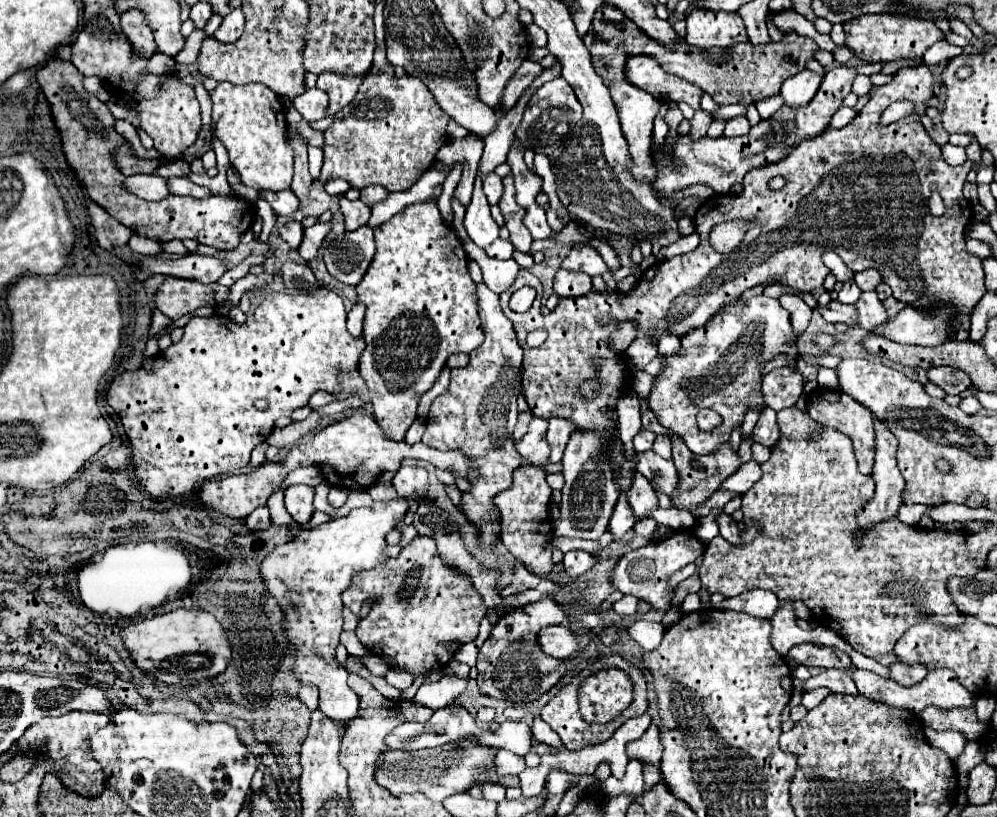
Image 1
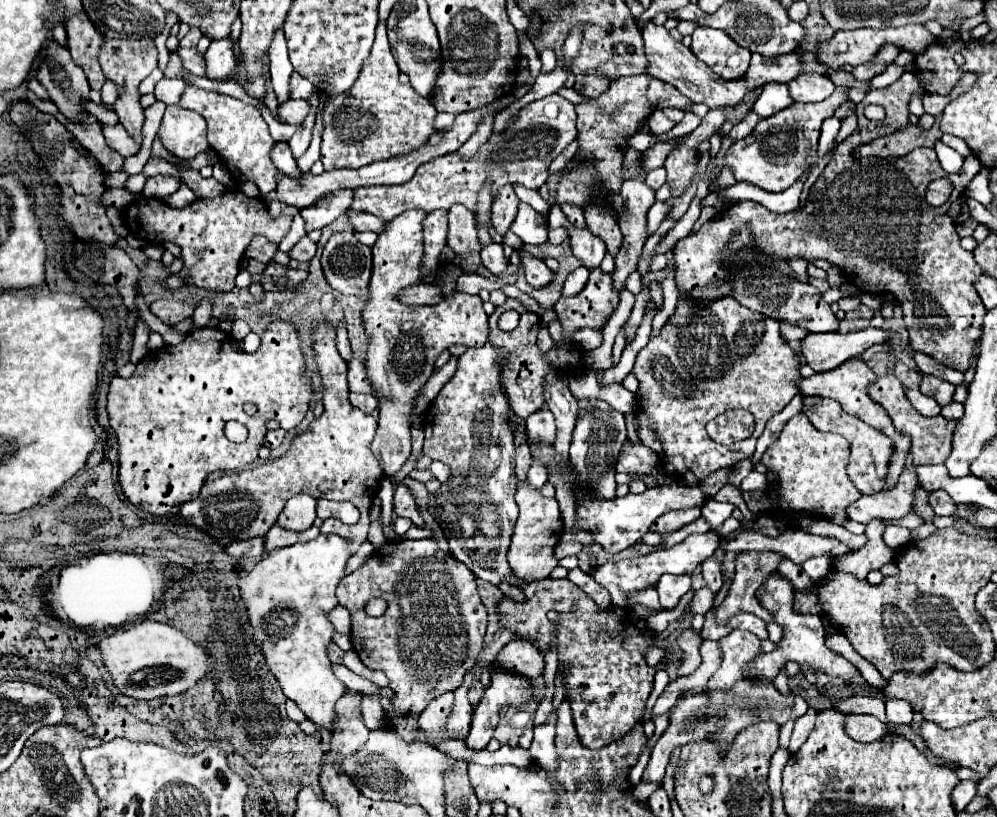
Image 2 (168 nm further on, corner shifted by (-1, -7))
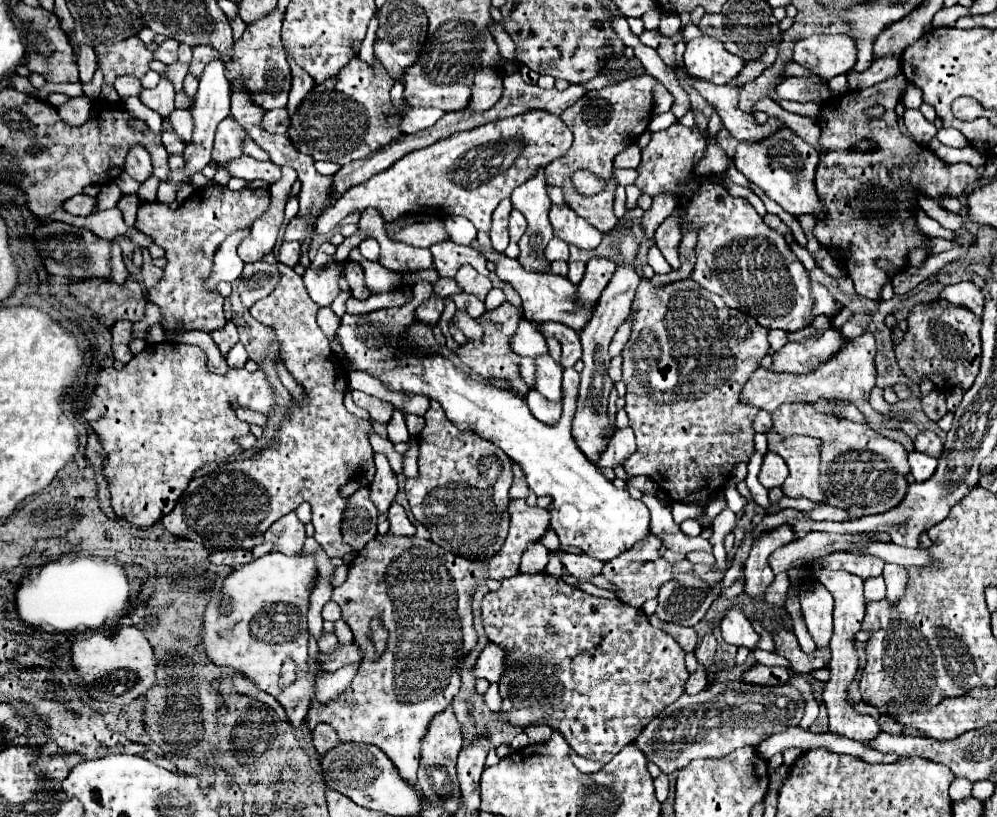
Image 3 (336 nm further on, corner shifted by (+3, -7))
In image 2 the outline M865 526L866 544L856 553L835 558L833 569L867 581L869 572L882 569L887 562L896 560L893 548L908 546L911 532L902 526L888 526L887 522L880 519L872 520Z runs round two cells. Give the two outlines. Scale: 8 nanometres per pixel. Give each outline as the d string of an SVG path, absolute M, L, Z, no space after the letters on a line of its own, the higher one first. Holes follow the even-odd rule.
M872 520L865 525L866 544L856 553L850 553L833 561L833 569L837 572L854 575L855 579L867 581L869 572L882 569L884 564L896 560L893 548L884 544L882 535L888 527L887 522Z
M888 526L883 532L882 539L889 548L898 548L910 544L910 530L902 526Z

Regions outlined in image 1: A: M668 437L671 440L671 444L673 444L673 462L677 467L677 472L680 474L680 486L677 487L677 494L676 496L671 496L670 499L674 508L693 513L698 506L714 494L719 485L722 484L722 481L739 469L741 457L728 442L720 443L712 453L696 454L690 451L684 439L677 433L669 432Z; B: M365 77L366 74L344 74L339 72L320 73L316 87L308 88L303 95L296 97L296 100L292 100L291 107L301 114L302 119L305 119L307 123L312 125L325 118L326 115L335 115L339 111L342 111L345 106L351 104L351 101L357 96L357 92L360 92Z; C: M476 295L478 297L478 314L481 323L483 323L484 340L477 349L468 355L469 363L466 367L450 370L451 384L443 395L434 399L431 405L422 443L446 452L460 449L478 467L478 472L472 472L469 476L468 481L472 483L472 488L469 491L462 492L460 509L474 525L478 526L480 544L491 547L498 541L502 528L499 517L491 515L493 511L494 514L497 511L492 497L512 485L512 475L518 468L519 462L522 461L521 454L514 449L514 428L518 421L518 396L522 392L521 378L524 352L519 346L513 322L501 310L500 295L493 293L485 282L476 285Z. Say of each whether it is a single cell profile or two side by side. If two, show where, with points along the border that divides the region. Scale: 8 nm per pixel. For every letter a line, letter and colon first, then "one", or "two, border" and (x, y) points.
A: one
B: two, border (316, 87), (328, 95), (327, 114)
C: one

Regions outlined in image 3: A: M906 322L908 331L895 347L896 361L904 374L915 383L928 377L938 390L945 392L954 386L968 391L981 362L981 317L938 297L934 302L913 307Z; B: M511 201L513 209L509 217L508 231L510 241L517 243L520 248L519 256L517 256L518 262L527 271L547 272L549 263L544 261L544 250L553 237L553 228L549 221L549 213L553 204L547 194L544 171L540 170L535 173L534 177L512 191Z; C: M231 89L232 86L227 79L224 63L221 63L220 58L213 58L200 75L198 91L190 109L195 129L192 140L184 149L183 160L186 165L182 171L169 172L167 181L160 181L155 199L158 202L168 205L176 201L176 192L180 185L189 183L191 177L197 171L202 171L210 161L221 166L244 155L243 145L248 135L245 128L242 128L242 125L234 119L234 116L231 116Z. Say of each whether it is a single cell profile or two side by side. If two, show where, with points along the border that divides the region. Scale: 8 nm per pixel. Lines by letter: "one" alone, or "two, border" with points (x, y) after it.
A: one
B: two, border (513, 209), (519, 210), (526, 221), (525, 231), (516, 242)
C: two, border (230, 115), (216, 127), (210, 153), (211, 160)

